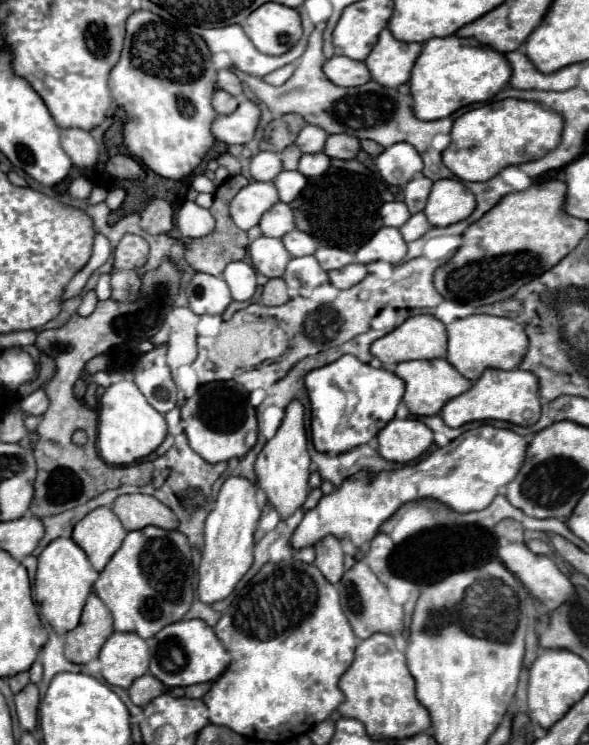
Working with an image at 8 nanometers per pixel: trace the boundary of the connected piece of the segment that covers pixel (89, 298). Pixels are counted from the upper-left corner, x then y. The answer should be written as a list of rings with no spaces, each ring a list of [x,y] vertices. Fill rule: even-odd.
[[[91,290],[91,292],[87,292],[87,294],[83,296],[83,302],[81,302],[81,306],[79,306],[77,312],[79,312],[81,316],[89,316],[89,314],[95,310],[97,302],[99,302],[99,300],[97,300],[97,294]]]

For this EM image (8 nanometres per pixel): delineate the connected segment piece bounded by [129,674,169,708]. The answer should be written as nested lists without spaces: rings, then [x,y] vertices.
[[[145,674],[145,676],[137,678],[137,680],[131,684],[129,696],[131,696],[133,704],[137,704],[137,706],[143,708],[143,706],[147,706],[153,698],[165,694],[167,690],[169,690],[169,688],[163,686],[163,682],[159,682],[155,676]]]

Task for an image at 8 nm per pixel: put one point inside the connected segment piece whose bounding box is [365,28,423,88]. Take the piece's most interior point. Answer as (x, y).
(390, 63)

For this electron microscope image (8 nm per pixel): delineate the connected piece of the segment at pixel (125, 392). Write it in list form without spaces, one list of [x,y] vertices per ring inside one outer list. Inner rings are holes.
[[[119,380],[107,386],[103,396],[99,398],[99,436],[97,436],[99,454],[107,464],[121,466],[143,460],[145,456],[159,448],[165,436],[167,436],[165,416],[159,414],[147,402],[147,398],[143,398],[133,380]]]

